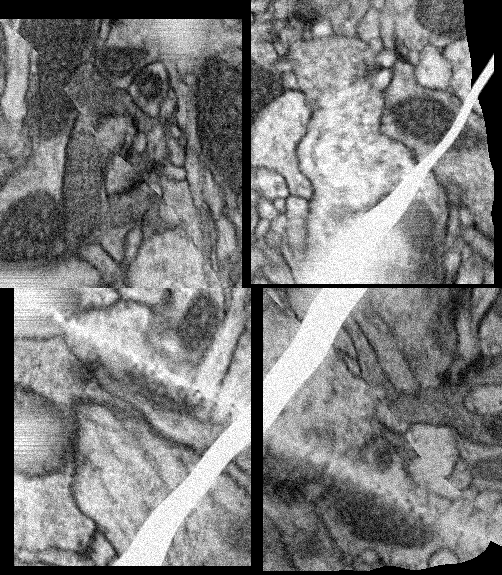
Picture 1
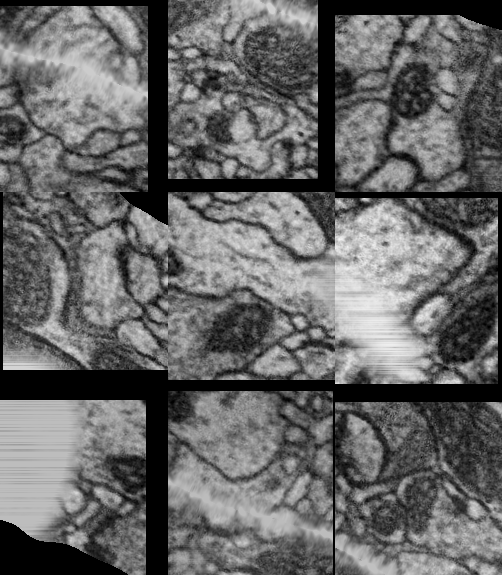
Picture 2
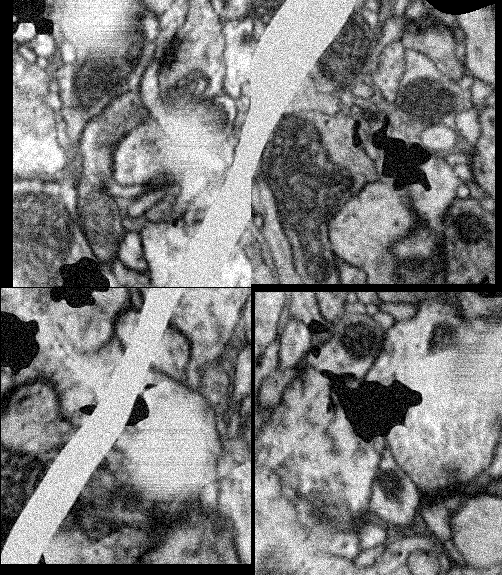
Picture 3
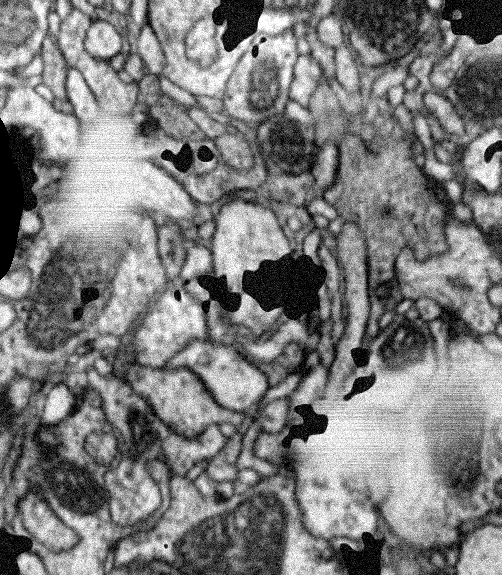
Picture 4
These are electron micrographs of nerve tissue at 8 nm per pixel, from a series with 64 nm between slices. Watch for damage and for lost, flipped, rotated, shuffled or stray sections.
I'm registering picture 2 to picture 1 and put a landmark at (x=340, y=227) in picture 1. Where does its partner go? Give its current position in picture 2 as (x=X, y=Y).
(x=141, y=432)

